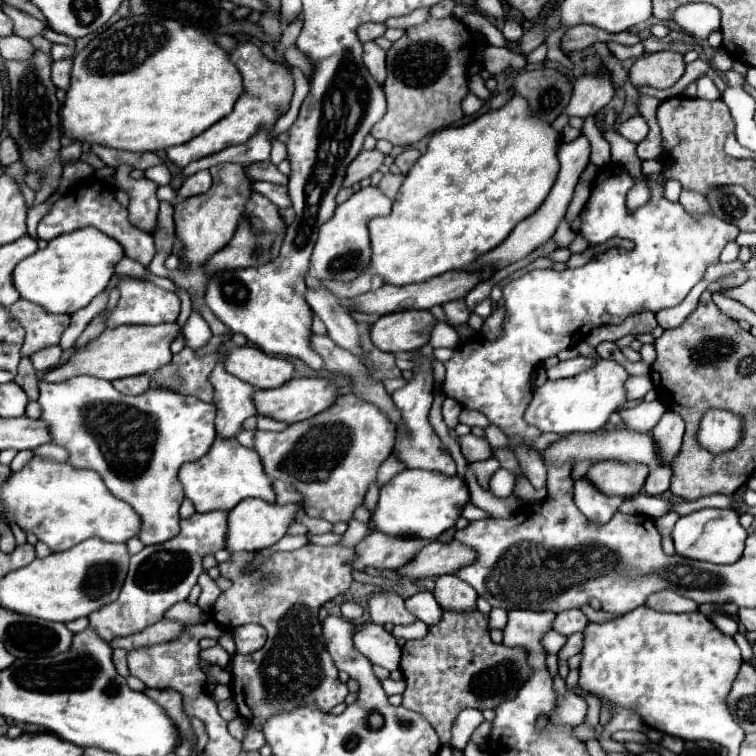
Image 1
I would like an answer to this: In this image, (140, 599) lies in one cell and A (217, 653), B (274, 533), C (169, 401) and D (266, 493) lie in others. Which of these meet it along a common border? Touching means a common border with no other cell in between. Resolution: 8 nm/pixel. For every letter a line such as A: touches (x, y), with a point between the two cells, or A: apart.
A: apart
B: touches (227, 529)
C: touches (167, 540)
D: touches (212, 511)

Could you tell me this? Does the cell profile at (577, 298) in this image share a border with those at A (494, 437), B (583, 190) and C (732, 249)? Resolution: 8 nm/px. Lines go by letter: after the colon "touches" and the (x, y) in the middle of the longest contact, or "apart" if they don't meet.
A: touches (500, 428)
B: touches (586, 201)
C: touches (723, 248)

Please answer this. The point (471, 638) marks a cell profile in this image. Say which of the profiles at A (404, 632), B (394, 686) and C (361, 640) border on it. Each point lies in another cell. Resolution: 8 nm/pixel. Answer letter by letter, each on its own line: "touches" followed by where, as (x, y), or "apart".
A: touches (421, 638)
B: touches (405, 686)
C: touches (400, 658)

